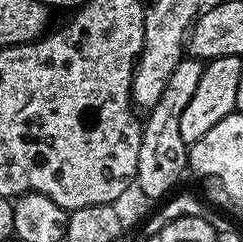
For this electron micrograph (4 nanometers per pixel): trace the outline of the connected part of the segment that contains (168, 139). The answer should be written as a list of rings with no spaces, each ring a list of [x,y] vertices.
[[[185,58],[177,62],[177,70],[173,70],[169,82],[165,82],[165,90],[161,90],[161,98],[146,113],[142,121],[143,133],[141,134],[141,150],[137,154],[137,174],[135,183],[139,184],[153,202],[159,199],[178,182],[189,168],[189,146],[181,138],[181,113],[189,101],[193,99],[193,93],[197,91],[197,85],[201,82],[204,61],[194,58]]]

